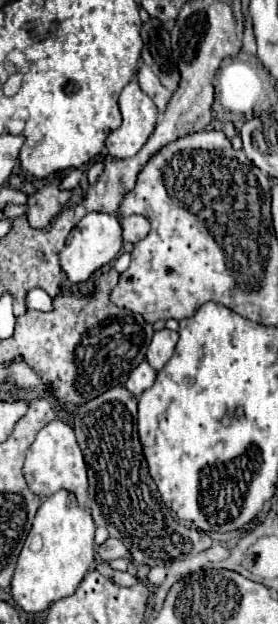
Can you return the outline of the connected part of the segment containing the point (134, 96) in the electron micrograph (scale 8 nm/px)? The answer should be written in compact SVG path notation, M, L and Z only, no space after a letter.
M131 81L119 95L119 109L123 125L107 137L107 151L115 159L129 159L153 133L157 125L157 107L153 99L141 91L139 83Z

